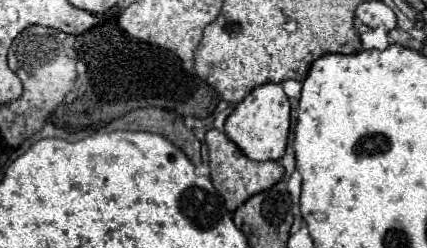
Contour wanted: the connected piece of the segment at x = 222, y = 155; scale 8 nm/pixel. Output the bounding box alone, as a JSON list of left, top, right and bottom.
[205,129,285,211]

